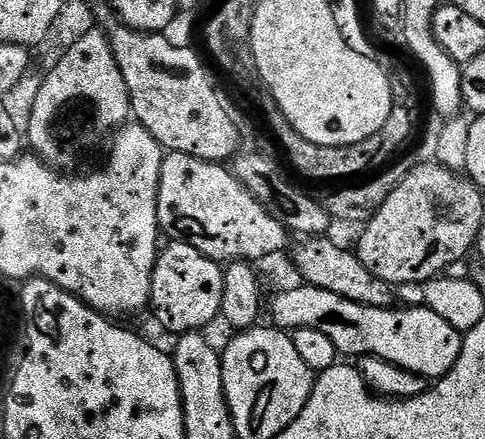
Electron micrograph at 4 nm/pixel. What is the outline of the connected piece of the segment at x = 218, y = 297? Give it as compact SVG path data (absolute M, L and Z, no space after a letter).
M170 240L161 247L152 272L150 306L158 322L166 330L198 332L222 312L224 300L224 270L214 259L204 256L192 244Z

